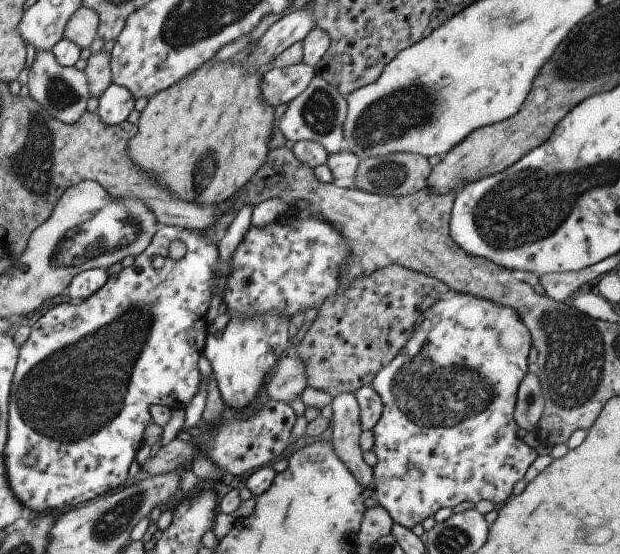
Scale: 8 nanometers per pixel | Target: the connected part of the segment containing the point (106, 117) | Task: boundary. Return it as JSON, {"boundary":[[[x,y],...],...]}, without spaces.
{"boundary":[[[110,83],[98,97],[96,114],[107,125],[126,121],[136,98],[126,88]]]}

